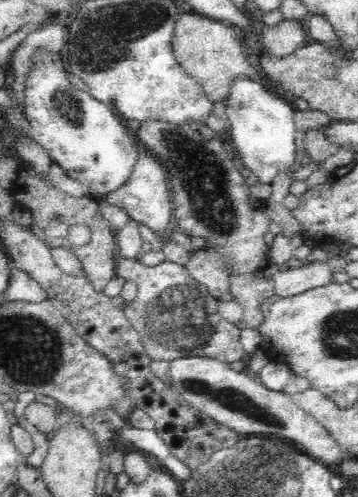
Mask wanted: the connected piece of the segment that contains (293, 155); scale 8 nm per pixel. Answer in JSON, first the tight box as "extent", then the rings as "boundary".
{"extent":[226,73,302,185],"boundary":[[[246,73],[232,75],[228,97],[226,97],[228,129],[232,133],[232,143],[244,167],[252,169],[260,183],[272,185],[274,175],[284,169],[284,165],[298,165],[302,155],[298,147],[298,129],[294,121],[294,107],[266,91]]]}

